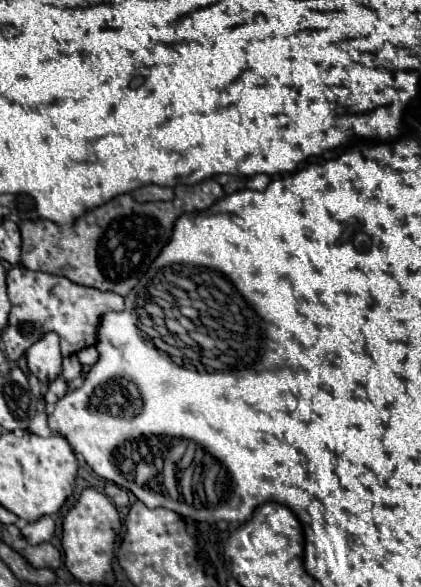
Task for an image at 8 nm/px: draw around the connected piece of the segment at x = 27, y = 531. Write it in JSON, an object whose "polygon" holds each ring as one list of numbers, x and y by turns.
{"polygon":[[42,517,42,519,34,521,34,523,22,523,20,531,28,539,28,543,40,545,40,543,50,541,54,537,56,525,54,525,54,521,50,517]]}

